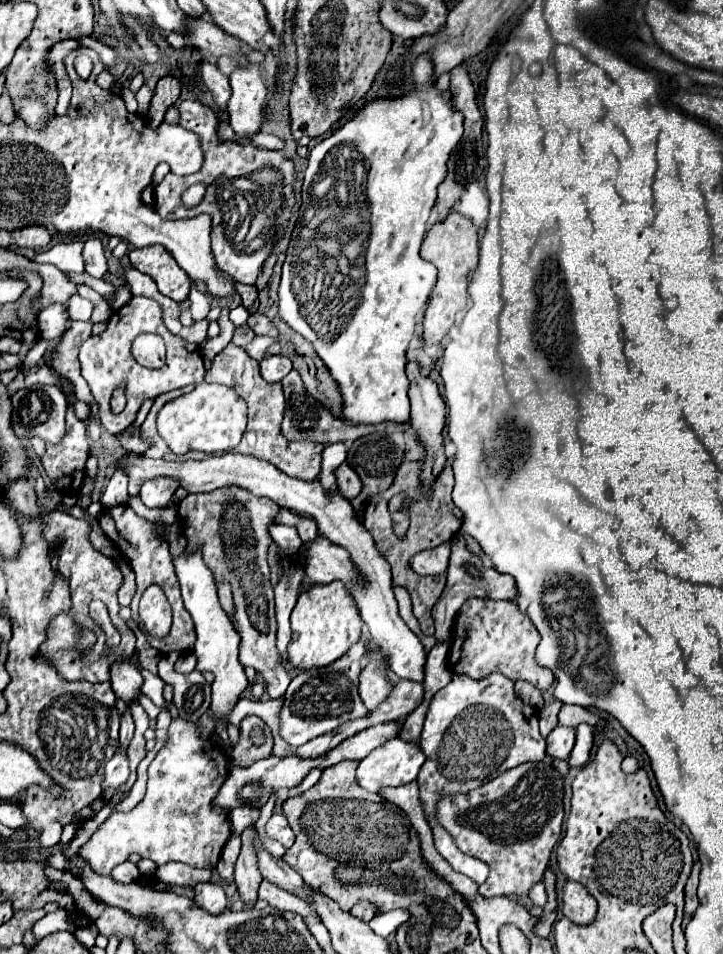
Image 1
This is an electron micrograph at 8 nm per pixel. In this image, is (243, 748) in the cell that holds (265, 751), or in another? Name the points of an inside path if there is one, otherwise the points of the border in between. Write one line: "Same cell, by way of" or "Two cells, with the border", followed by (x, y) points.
Same cell, by way of (251, 756)

